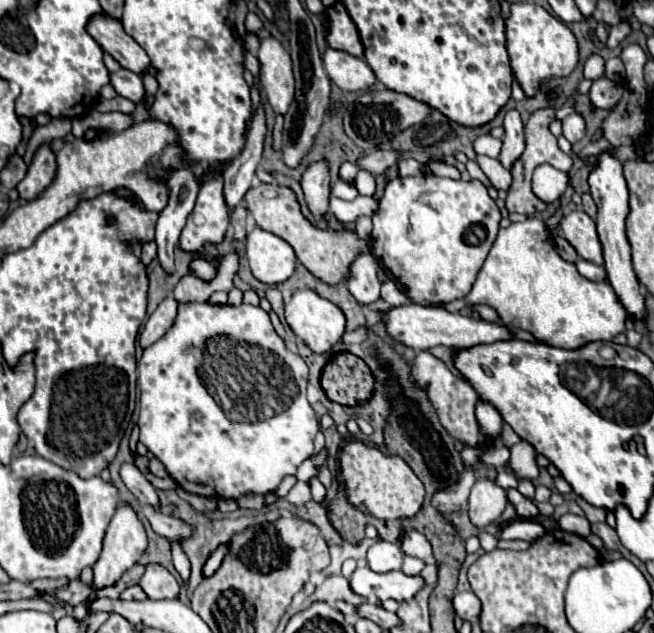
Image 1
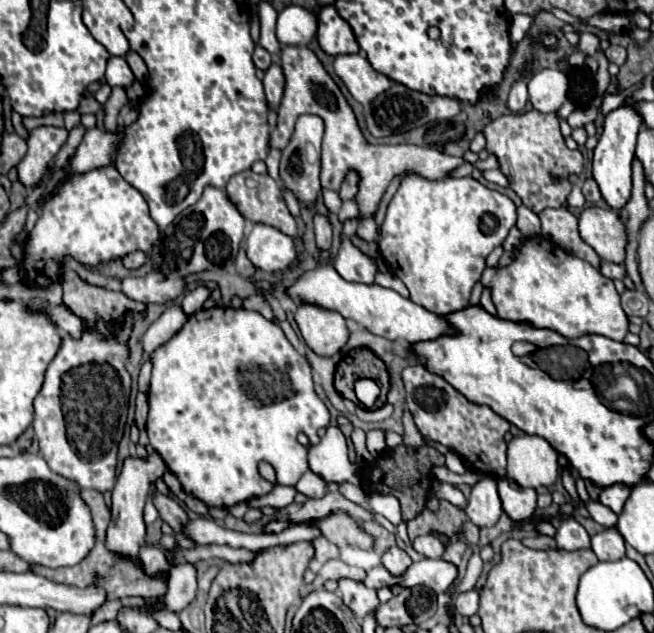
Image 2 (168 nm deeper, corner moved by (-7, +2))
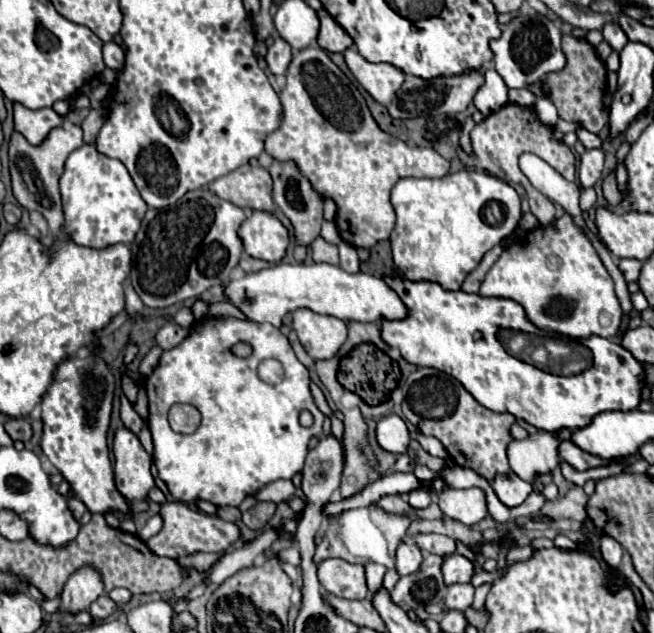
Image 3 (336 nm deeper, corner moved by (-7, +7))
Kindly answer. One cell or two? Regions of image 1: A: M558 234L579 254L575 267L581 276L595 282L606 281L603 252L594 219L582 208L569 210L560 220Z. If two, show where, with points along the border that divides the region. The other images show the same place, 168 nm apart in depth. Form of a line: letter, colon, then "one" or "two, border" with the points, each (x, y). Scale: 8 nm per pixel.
A: two, border (579, 257), (591, 261), (603, 265)

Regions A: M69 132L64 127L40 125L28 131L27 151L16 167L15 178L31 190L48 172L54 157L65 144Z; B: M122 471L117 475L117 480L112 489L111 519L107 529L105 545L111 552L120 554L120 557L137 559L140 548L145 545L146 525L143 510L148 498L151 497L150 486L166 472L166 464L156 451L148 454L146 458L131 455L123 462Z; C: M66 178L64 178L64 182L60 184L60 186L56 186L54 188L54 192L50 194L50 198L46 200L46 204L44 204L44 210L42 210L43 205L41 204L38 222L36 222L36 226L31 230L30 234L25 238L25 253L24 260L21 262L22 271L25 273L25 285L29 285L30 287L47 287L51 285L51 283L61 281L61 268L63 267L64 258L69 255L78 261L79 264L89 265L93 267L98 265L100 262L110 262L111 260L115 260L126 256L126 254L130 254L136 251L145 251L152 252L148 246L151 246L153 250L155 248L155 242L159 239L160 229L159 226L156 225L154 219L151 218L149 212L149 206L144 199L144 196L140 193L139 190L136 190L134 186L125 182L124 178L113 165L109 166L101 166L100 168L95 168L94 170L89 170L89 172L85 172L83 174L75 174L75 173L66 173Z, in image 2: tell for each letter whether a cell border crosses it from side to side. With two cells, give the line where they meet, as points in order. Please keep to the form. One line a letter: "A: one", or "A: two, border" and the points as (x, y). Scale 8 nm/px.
A: one
B: one
C: one

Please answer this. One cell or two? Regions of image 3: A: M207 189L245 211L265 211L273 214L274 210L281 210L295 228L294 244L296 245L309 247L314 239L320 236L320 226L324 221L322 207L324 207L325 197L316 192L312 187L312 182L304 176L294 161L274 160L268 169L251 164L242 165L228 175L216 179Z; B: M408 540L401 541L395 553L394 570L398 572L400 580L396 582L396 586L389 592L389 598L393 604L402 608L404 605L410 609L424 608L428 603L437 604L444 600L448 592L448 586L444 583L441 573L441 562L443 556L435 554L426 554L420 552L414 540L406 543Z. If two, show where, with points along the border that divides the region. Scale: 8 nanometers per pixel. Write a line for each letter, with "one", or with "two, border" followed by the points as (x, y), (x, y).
A: two, border (267, 169), (272, 179), (272, 198), (278, 208)
B: two, border (424, 555), (419, 566), (413, 572), (400, 577)

